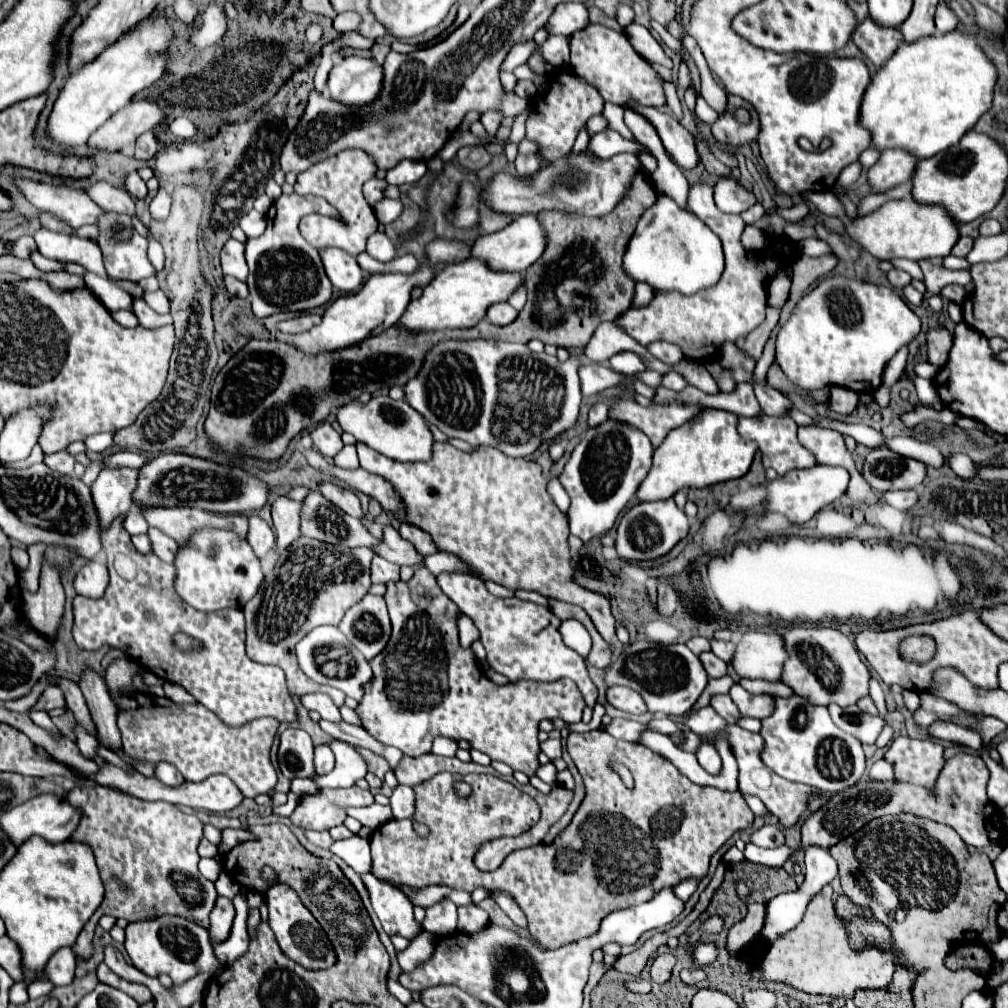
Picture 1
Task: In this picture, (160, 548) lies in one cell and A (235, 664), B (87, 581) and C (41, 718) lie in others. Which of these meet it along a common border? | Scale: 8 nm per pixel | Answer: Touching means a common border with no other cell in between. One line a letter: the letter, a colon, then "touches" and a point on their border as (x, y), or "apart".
A: touches (161, 559)
B: apart
C: apart

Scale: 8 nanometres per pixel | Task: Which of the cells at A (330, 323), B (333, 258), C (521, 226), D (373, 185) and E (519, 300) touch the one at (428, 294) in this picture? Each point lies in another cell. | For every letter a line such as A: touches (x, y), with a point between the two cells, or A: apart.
A: touches (404, 311)
B: apart
C: touches (493, 269)
D: apart
E: touches (515, 291)

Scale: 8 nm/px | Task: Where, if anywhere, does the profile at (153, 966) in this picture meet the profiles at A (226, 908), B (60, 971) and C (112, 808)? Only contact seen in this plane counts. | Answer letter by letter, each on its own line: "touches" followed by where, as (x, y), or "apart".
A: touches (209, 936)
B: apart
C: touches (171, 914)

